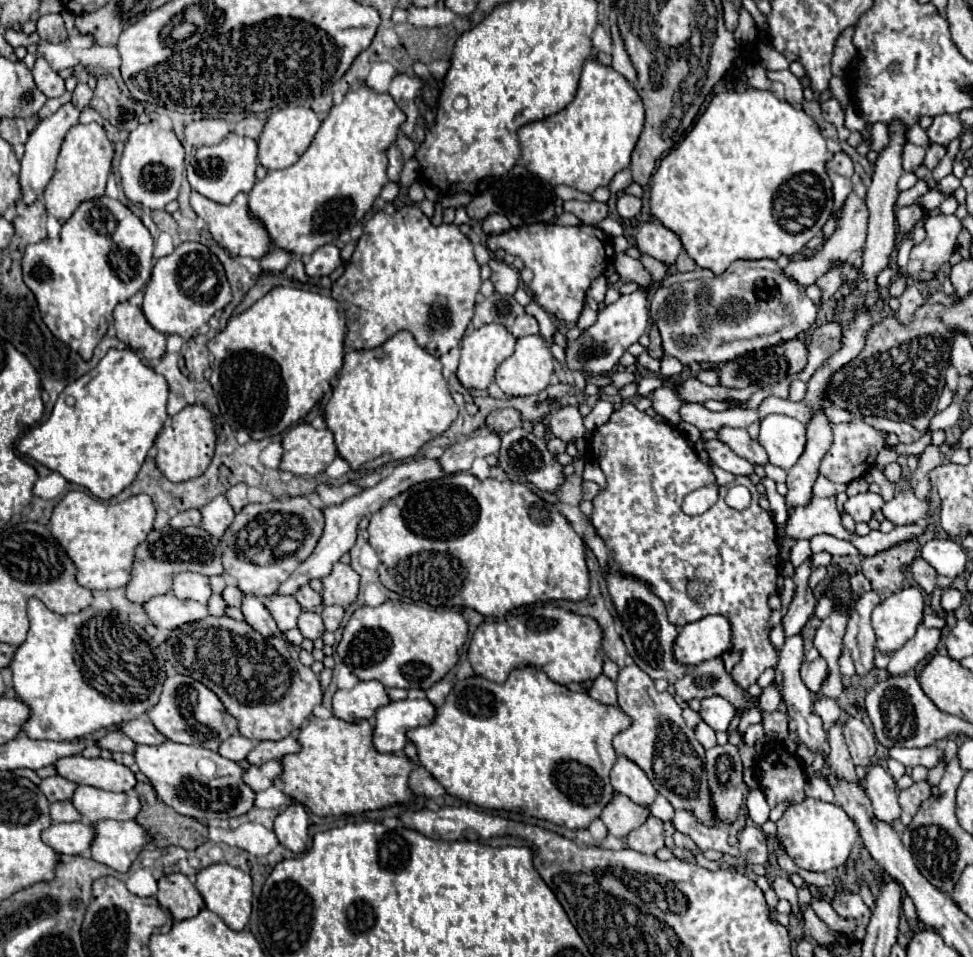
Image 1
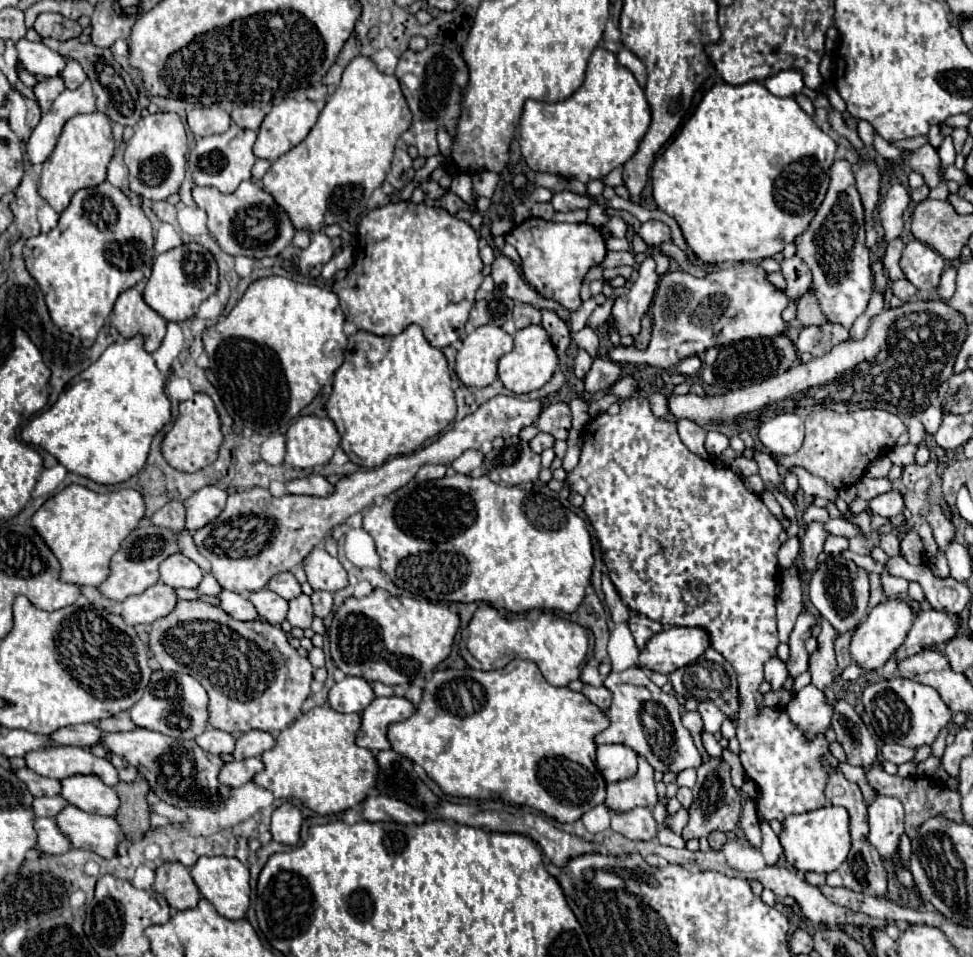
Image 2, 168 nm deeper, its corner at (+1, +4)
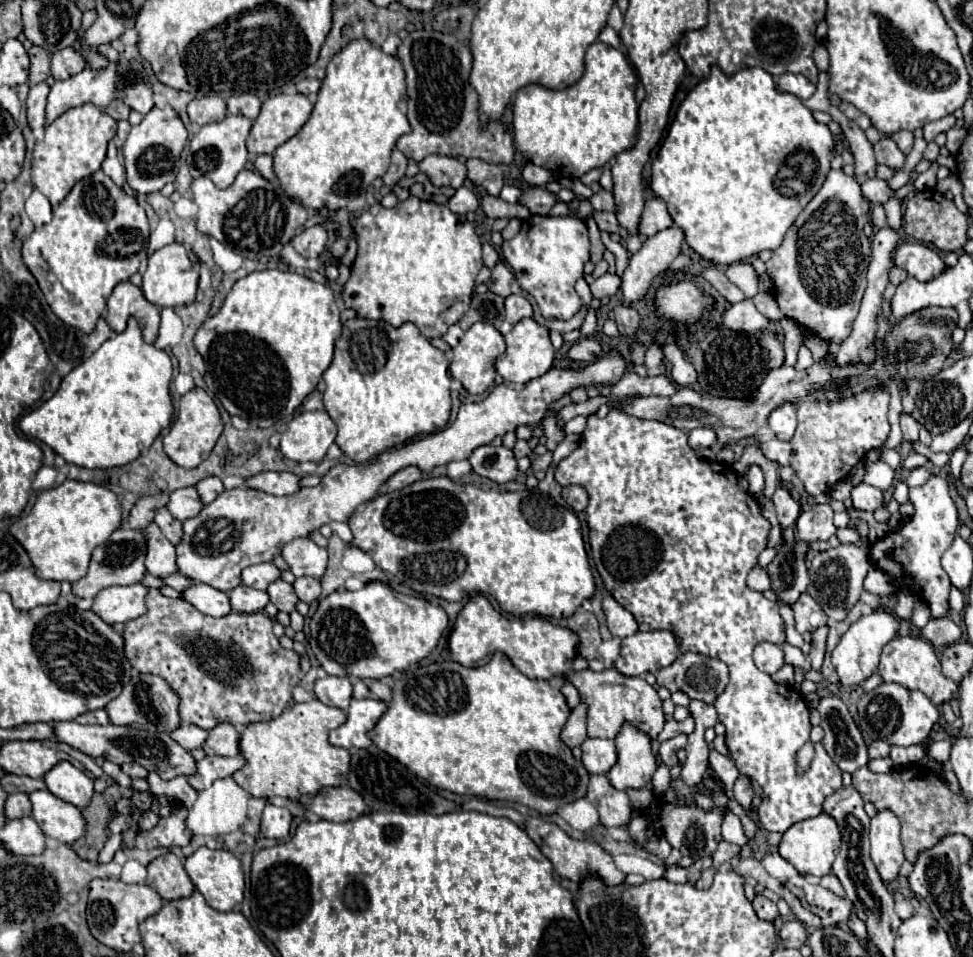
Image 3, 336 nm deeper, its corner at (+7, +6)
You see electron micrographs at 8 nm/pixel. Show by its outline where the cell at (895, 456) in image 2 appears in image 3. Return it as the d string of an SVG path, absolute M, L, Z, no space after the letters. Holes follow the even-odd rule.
M901 411L901 429L903 429L903 437L907 441L917 441L919 439L919 423L905 411Z

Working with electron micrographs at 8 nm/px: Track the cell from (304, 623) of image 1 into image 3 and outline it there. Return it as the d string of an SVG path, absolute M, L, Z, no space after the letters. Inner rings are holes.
M277 579L277 581L269 583L269 587L267 587L267 595L269 595L271 603L273 603L279 611L285 611L285 613L295 611L295 603L299 601L299 599L295 597L293 585L285 583L283 579Z

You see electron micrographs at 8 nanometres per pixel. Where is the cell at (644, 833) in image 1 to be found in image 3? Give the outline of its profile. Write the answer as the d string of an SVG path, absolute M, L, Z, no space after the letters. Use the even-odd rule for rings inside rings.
M591 775L589 777L589 787L587 787L587 795L585 795L591 803L595 803L595 809L599 811L599 819L605 827L623 827L629 823L631 819L631 813L633 813L633 807L631 807L631 801L627 797L625 791L617 791L607 775Z

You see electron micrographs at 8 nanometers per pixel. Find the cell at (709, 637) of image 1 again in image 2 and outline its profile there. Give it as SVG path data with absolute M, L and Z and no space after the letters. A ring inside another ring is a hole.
M667 627L641 651L641 663L651 671L669 675L679 667L695 663L711 645L703 627Z

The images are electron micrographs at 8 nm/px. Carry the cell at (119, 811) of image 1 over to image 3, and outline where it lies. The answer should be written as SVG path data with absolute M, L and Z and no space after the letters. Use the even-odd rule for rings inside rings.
M59 761L53 769L45 773L43 781L55 797L79 809L87 807L87 801L93 795L93 779L89 779L81 769L73 767L69 761Z

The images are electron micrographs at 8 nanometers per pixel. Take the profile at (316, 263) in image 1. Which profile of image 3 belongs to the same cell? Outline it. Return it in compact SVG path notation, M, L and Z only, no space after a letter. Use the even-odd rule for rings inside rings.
M313 225L299 231L291 243L299 255L303 255L305 259L315 259L325 249L327 231L321 225Z

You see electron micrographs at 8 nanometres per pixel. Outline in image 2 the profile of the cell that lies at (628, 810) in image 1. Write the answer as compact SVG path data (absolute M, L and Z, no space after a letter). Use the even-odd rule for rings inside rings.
M639 757L639 771L633 779L607 785L605 805L611 811L625 813L635 807L653 809L655 803L657 803L657 791L653 781L653 767L641 757Z

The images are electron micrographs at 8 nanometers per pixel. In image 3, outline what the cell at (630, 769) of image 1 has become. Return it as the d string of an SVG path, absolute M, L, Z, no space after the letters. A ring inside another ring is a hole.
M591 739L581 743L581 761L589 773L607 773L617 761L617 749L611 739Z

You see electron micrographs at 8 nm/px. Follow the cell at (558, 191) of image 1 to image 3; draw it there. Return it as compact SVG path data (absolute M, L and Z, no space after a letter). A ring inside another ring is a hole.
M527 163L525 169L523 169L523 179L529 183L529 185L535 185L535 187L543 187L549 179L551 179L551 173L543 167L537 167L533 163Z

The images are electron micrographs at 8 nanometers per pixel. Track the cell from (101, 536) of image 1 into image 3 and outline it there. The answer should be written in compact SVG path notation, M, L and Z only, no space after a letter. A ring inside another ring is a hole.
M67 479L59 487L41 491L29 515L17 519L9 533L23 545L39 579L77 581L87 573L91 553L121 527L121 505L113 491L95 483Z

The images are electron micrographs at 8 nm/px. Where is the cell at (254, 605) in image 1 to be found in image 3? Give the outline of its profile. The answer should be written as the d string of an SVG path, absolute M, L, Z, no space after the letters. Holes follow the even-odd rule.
M193 583L181 593L181 599L191 603L197 611L211 615L211 617L223 617L231 611L231 605L227 605L227 593L211 589L203 583Z

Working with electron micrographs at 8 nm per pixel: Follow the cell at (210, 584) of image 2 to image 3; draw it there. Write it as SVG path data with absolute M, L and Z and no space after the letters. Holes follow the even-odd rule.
M173 573L173 575L165 577L165 579L163 579L163 583L165 583L165 585L169 585L169 587L173 587L173 589L177 589L177 591L183 591L183 589L187 589L187 585L191 585L193 581L191 581L191 579L187 579L187 577L183 577L181 573Z

